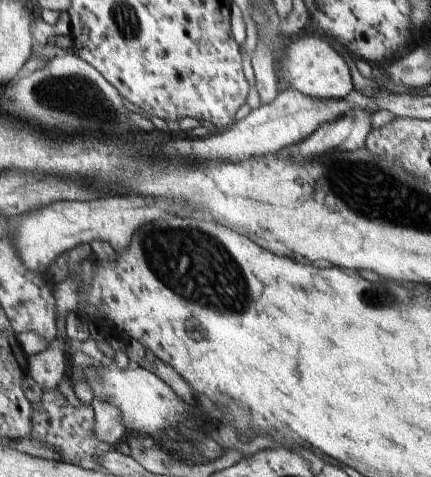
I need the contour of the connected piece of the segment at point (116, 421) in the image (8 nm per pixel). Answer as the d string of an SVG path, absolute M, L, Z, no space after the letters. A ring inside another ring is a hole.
M94 397L91 403L96 414L96 430L101 441L112 443L124 440L128 434L121 410L112 403Z

